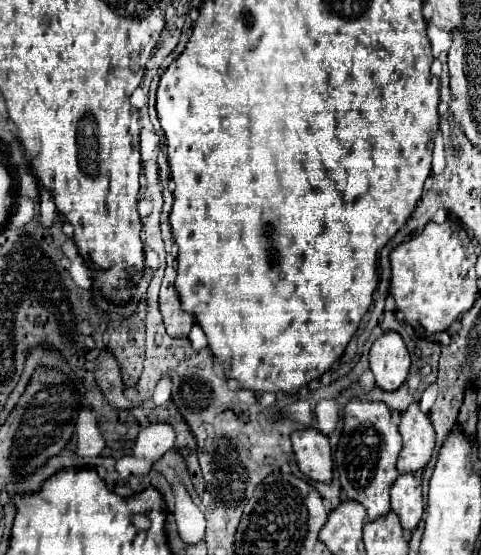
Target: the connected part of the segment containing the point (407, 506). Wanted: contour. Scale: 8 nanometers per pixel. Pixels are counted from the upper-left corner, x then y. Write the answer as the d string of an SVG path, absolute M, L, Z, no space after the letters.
M399 475L391 489L391 511L401 519L401 525L407 533L415 531L425 505L423 505L423 489L415 475Z

